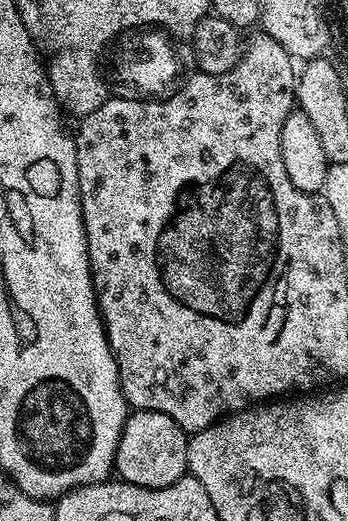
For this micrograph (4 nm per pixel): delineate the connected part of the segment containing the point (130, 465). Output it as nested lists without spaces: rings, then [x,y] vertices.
[[[137,409],[129,412],[116,448],[115,476],[147,489],[161,489],[170,487],[170,483],[178,483],[178,479],[188,473],[188,438],[189,434],[178,427],[170,415],[162,415],[162,411]]]

